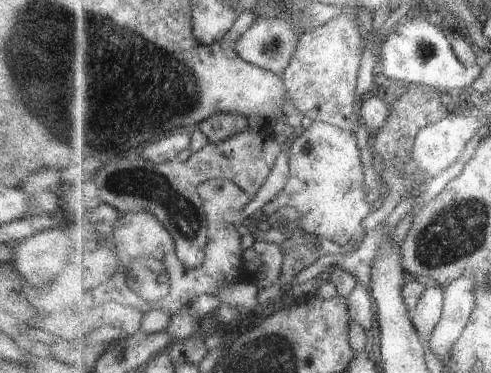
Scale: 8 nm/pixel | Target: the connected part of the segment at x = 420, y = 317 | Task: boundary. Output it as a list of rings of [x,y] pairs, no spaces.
[[[442,285],[426,289],[418,306],[411,315],[422,340],[430,340],[441,323],[445,307],[445,287]]]

